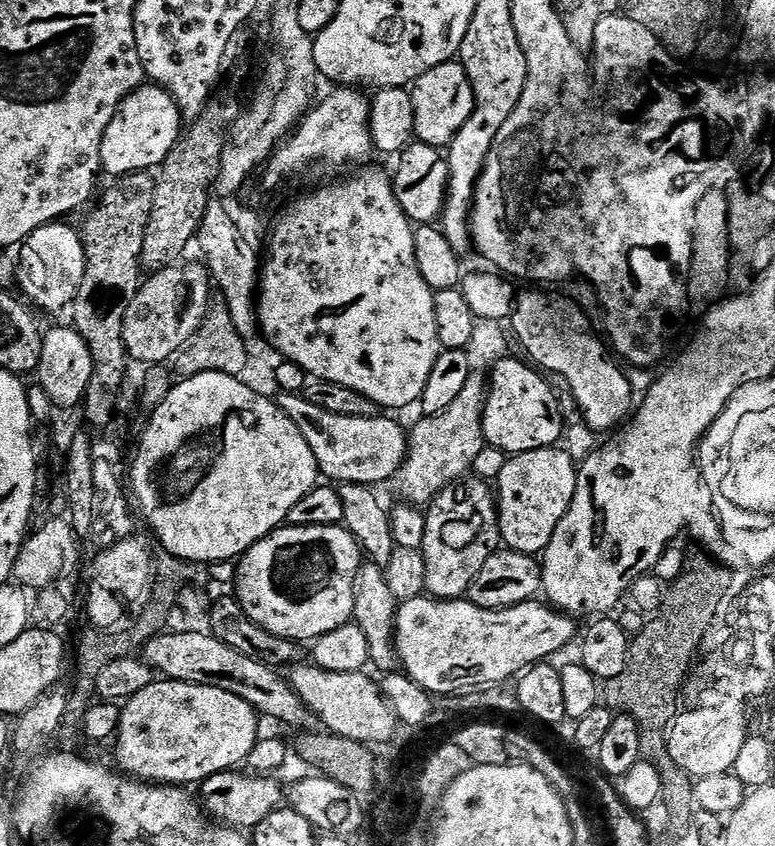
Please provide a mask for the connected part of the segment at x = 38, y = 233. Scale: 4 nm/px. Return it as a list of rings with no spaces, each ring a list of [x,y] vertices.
[[[53,221],[34,231],[21,244],[17,257],[17,285],[34,306],[44,310],[67,309],[73,302],[85,270],[81,233],[66,222]]]

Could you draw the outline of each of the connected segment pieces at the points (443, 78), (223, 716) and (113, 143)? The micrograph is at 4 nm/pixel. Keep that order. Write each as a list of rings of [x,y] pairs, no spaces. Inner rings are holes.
[[[459,62],[439,64],[423,72],[411,85],[410,91],[414,102],[415,139],[438,149],[451,144],[474,110],[474,94],[466,70]]]
[[[167,678],[157,679],[146,690],[138,690],[123,705],[120,730],[115,737],[119,771],[139,781],[159,785],[199,786],[219,772],[239,769],[255,750],[261,735],[258,713],[238,694],[218,690],[214,686],[198,686]]]
[[[141,86],[120,103],[100,147],[100,167],[113,178],[159,169],[182,135],[180,111],[166,89]]]

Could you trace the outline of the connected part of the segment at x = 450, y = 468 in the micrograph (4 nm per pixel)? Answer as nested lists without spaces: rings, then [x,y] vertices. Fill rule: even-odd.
[[[472,374],[461,394],[446,410],[442,410],[436,416],[424,416],[420,418],[413,428],[408,432],[408,456],[398,473],[400,480],[400,492],[405,501],[413,506],[427,506],[444,488],[449,488],[467,477],[473,471],[473,464],[478,458],[479,452],[486,446],[484,439],[484,403],[488,400],[486,391],[486,380]]]

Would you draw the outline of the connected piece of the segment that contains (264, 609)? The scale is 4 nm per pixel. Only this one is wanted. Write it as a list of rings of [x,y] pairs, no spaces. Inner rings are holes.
[[[281,526],[250,546],[236,564],[234,595],[242,610],[272,636],[297,642],[316,642],[353,619],[356,611],[356,579],[362,567],[362,549],[343,526]]]

